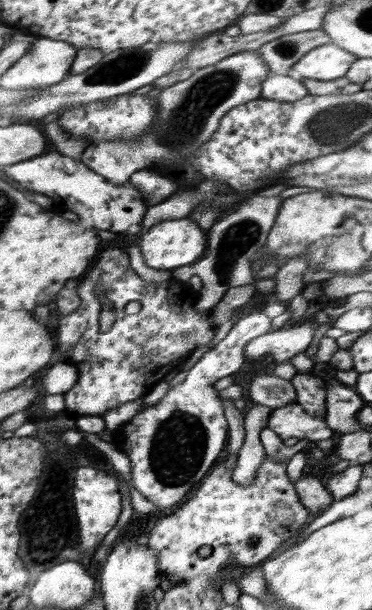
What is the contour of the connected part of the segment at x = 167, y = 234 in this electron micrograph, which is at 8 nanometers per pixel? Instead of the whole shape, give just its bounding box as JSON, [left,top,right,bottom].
[139,218,207,271]

